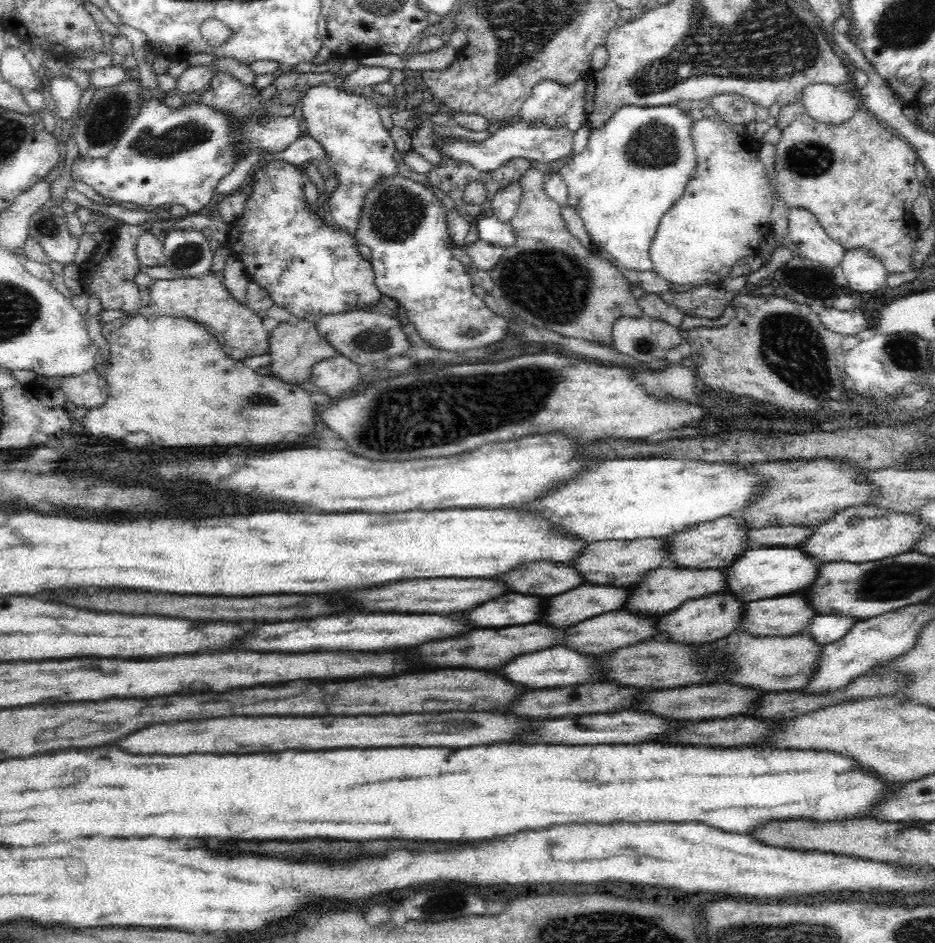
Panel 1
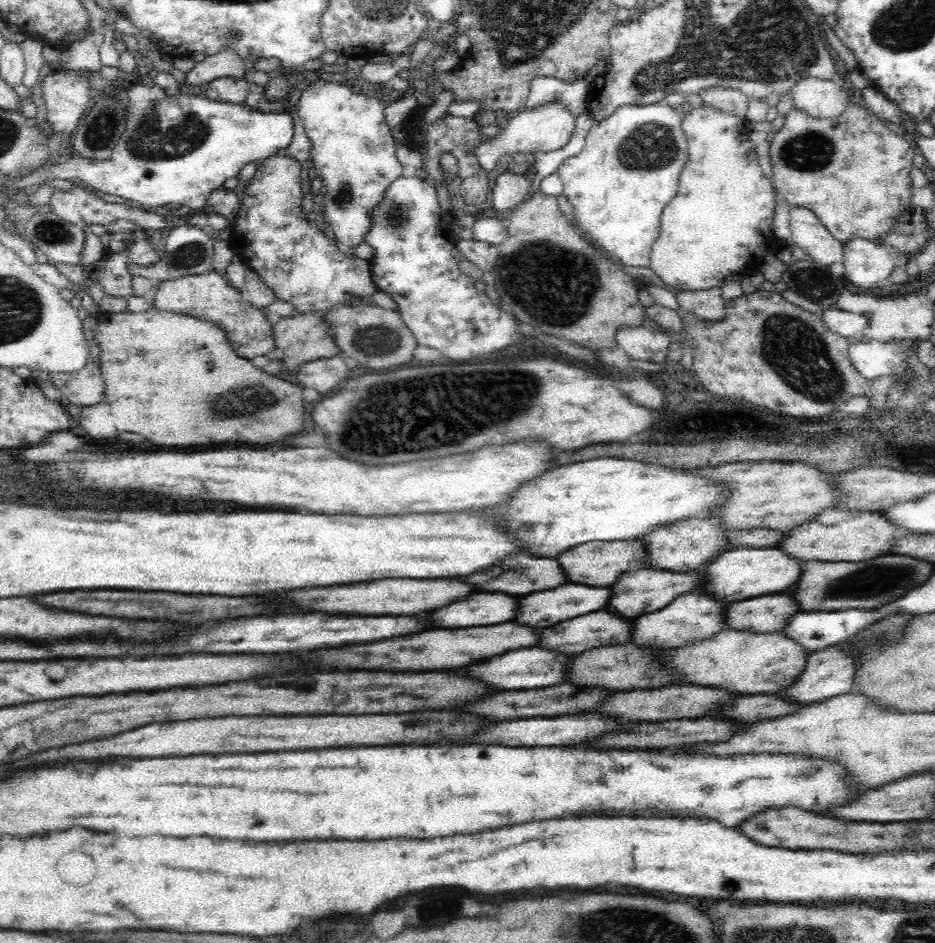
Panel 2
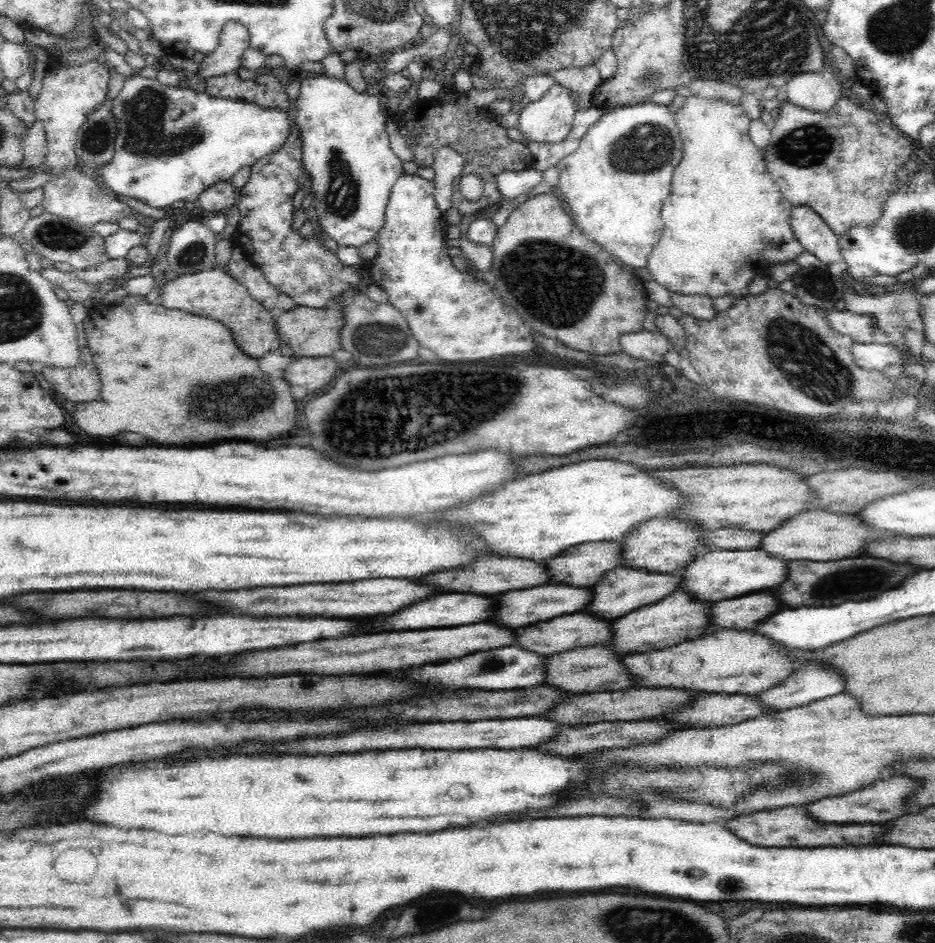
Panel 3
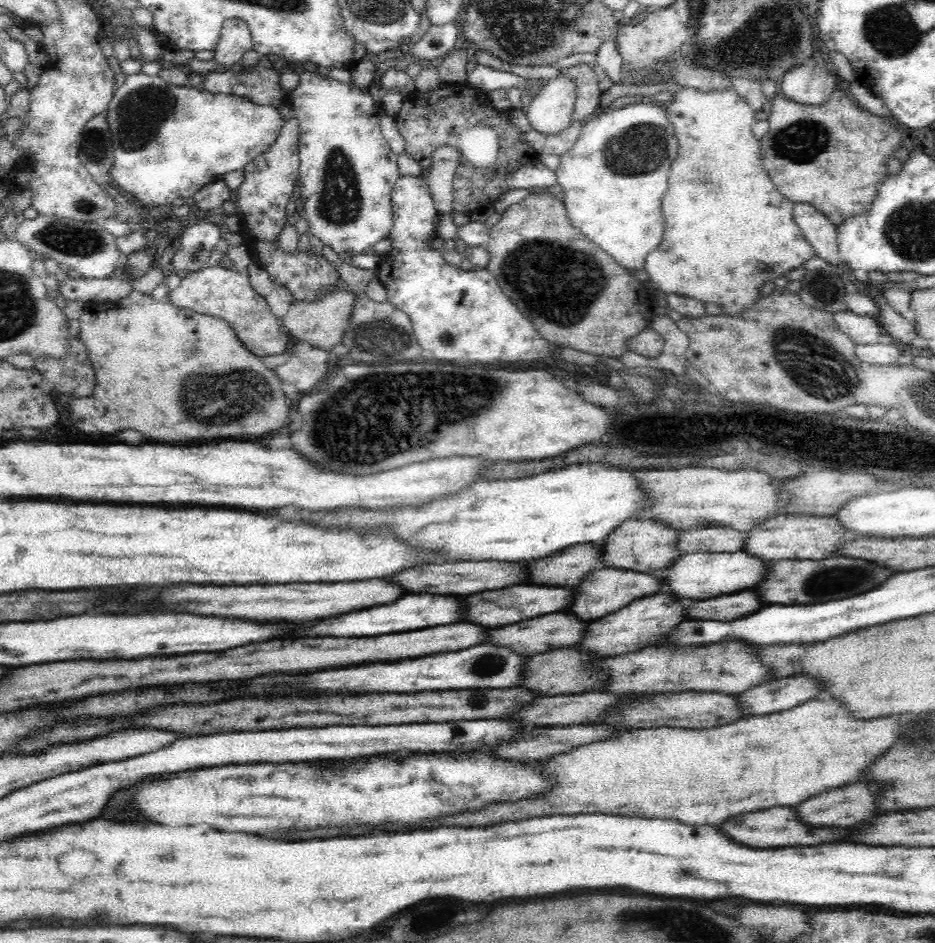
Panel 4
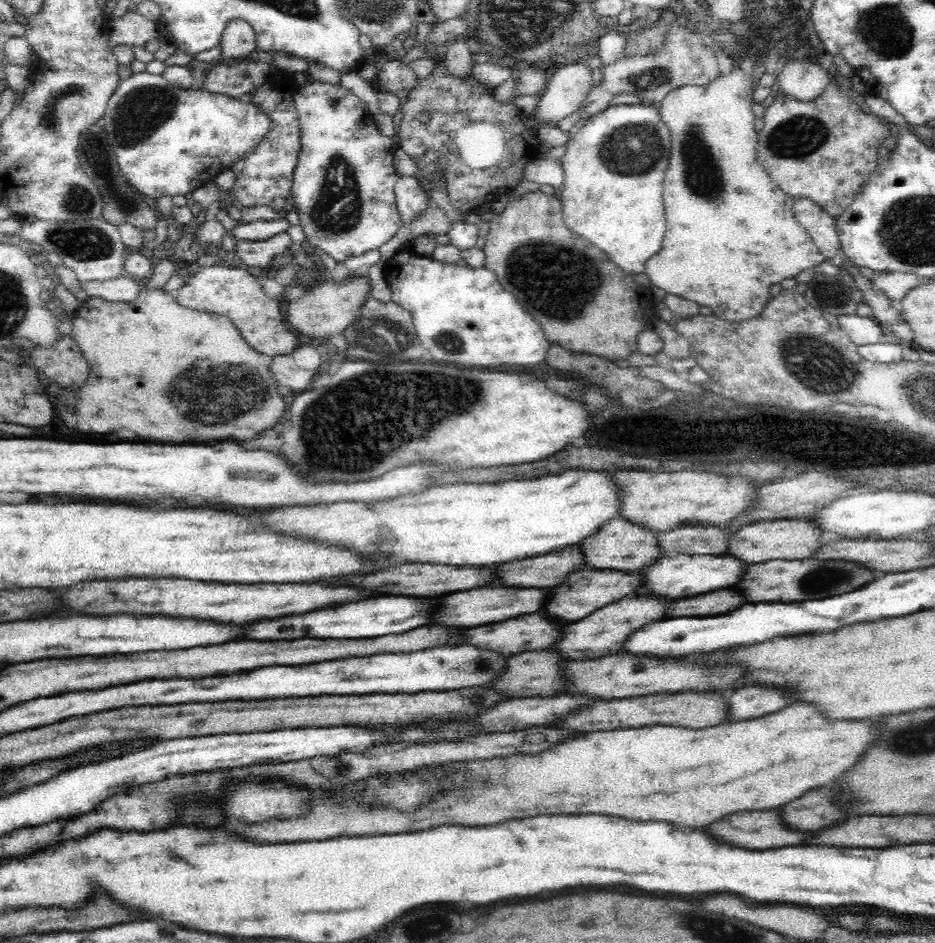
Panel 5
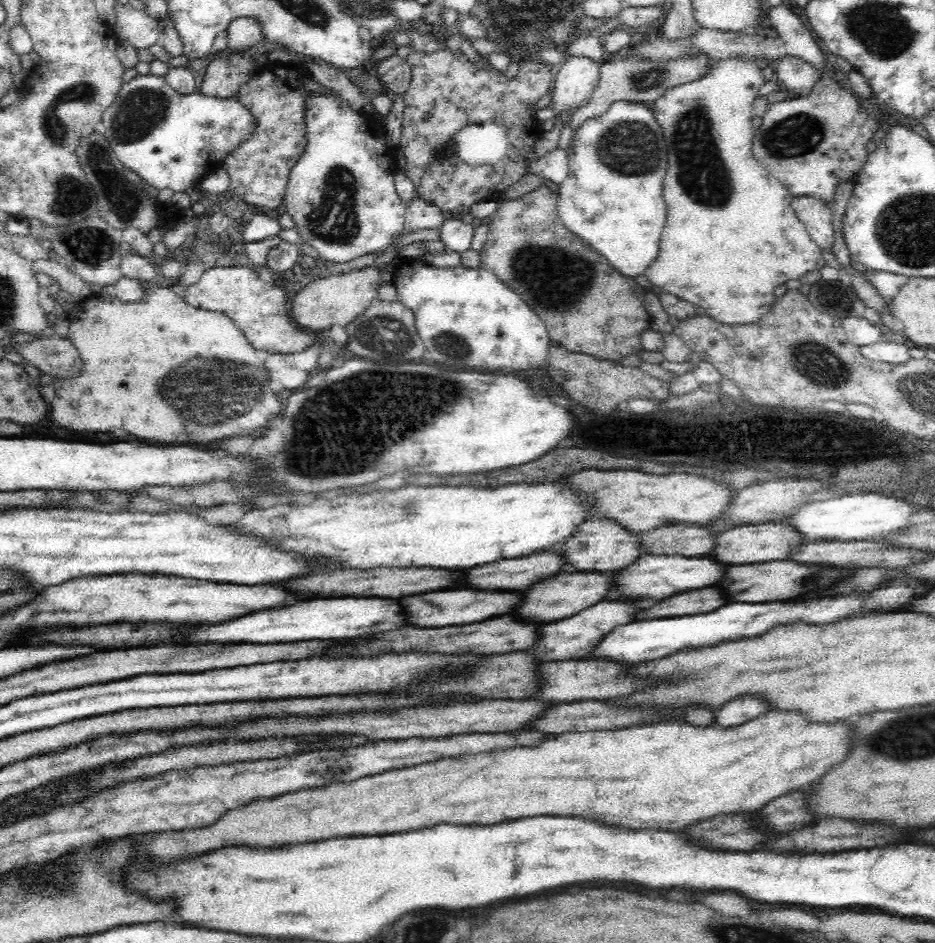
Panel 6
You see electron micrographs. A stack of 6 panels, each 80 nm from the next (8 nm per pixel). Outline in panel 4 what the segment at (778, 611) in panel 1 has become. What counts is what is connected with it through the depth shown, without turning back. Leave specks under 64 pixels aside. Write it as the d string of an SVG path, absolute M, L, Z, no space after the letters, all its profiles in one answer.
M746 591L730 596L718 596L712 600L689 602L687 614L692 620L717 620L717 622L736 622L736 619L746 618L748 614L766 606L766 603L756 595L756 592Z

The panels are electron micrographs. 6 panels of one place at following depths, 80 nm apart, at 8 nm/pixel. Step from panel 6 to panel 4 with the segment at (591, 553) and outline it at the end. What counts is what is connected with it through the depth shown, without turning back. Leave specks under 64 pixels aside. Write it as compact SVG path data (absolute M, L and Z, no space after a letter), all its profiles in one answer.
M648 516L626 519L600 545L603 545L604 566L623 570L632 570L638 573L652 575L660 568L674 566L682 555L677 552L677 544L682 530L676 530L663 522L650 519Z

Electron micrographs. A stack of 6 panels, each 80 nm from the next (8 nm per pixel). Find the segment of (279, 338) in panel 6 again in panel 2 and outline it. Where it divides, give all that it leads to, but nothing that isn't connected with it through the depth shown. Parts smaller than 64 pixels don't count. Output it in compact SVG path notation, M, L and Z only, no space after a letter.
M210 270L201 275L162 281L154 287L152 295L156 310L204 318L224 330L228 343L239 358L251 360L274 350L274 338L270 324L266 322L266 316L251 303L242 300L238 290L232 288L218 271Z

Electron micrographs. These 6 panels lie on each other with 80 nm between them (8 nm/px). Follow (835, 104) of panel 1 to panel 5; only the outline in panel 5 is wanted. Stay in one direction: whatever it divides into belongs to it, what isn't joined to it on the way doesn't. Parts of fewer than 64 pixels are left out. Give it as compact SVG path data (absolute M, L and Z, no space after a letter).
M786 60L775 90L799 102L813 102L832 82L834 79L821 66L803 60Z

